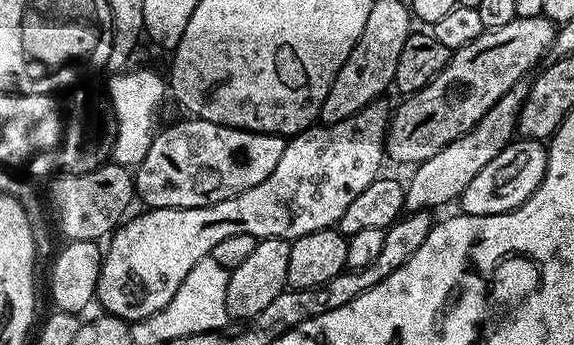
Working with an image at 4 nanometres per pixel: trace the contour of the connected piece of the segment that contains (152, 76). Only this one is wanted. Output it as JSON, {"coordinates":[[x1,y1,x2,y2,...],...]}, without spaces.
{"coordinates":[[124,68,110,75,107,82,106,97,111,103,115,114,115,146,111,150,114,165,128,168,138,167,145,160,145,152,149,152,151,140,157,133,155,113,163,102,163,97,169,94,169,86,155,70,131,70]]}

